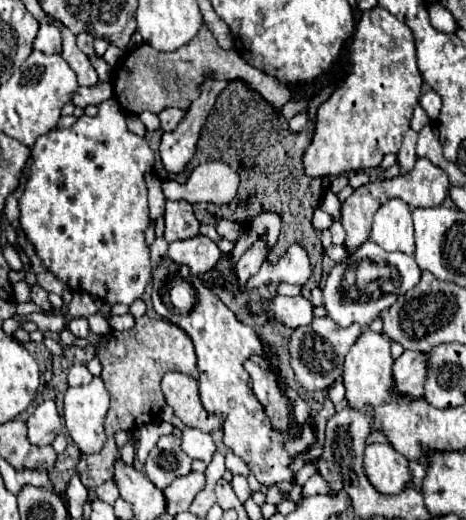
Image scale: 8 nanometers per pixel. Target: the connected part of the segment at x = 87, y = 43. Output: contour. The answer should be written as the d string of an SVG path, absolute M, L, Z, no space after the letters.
M79 34L77 36L77 46L79 46L79 50L81 52L85 52L87 56L91 56L91 58L99 58L97 54L95 54L95 48L93 48L93 42L95 42L95 38L91 36L91 34Z

